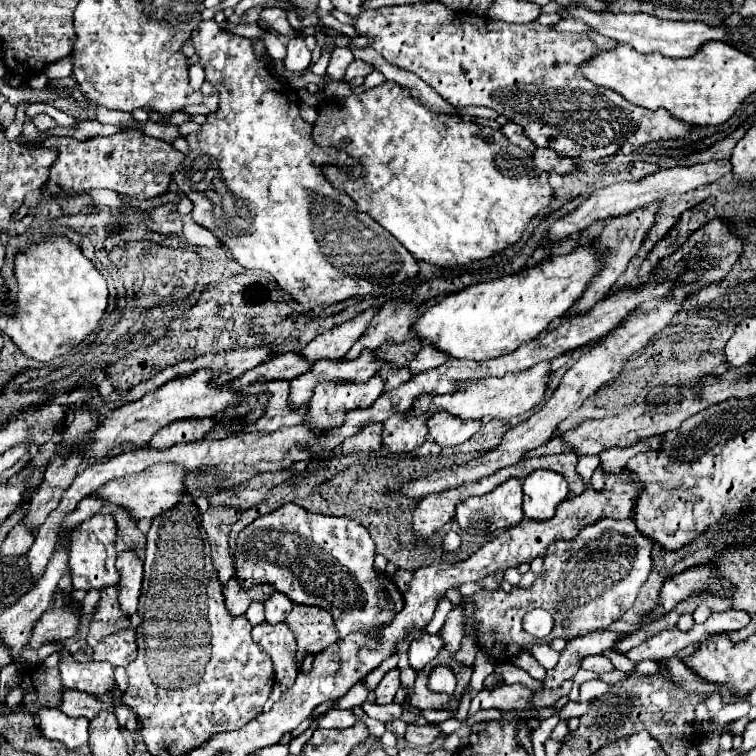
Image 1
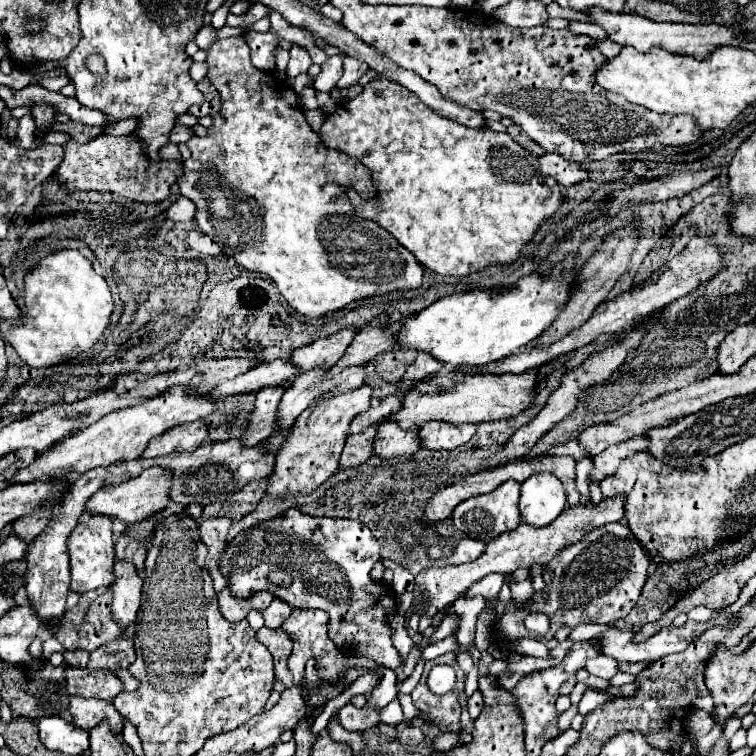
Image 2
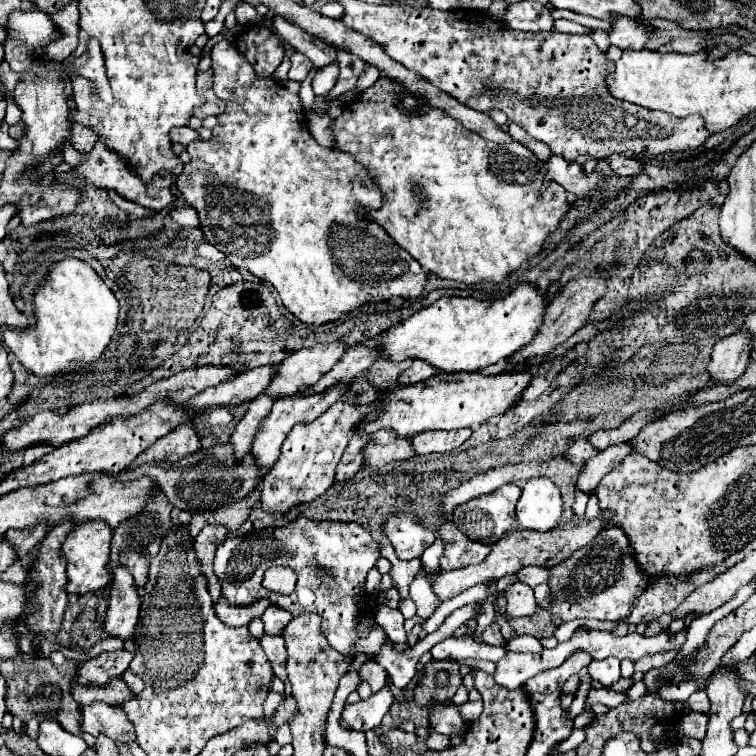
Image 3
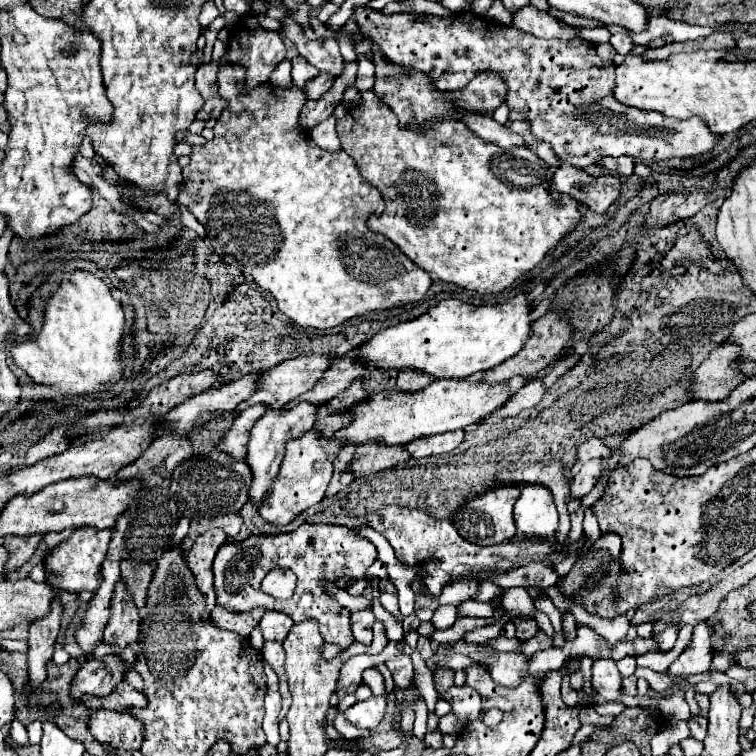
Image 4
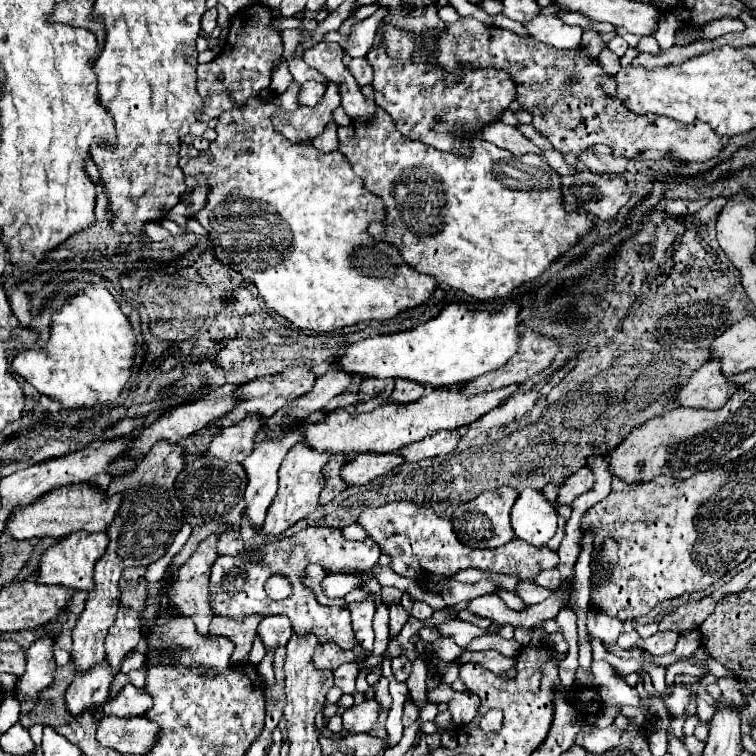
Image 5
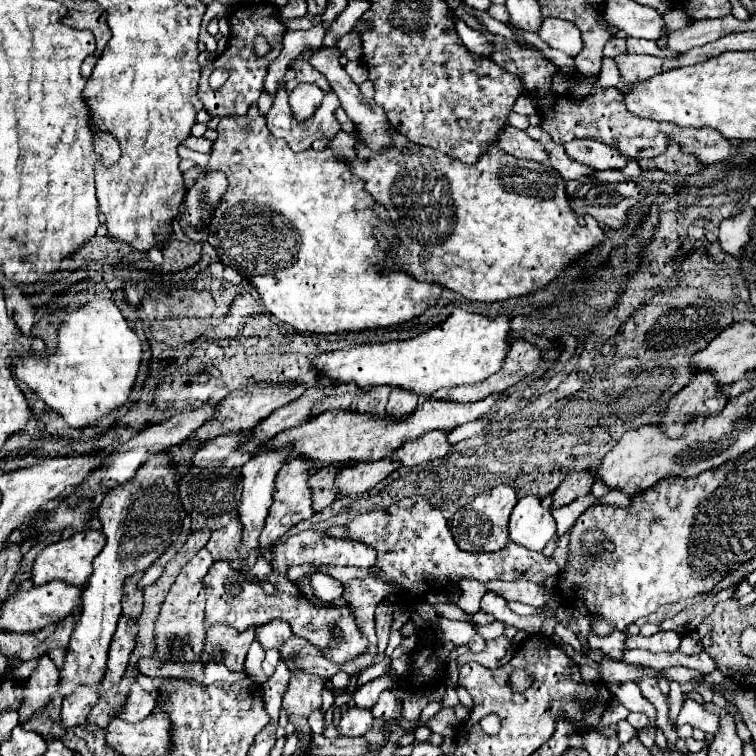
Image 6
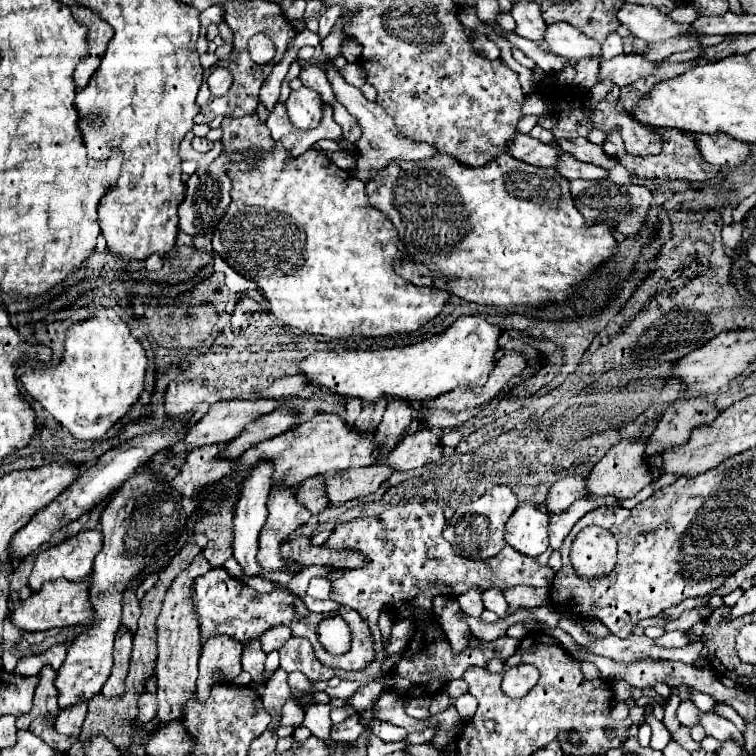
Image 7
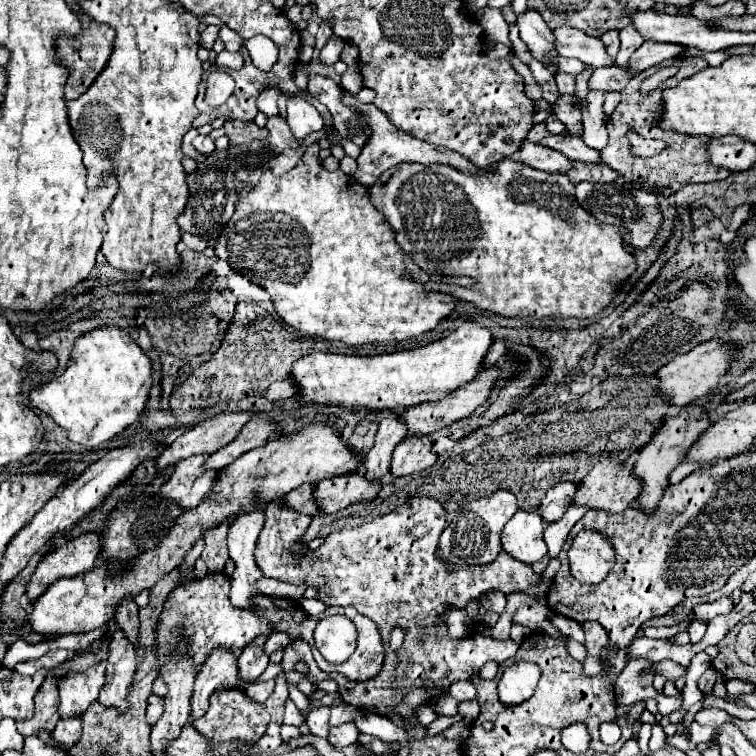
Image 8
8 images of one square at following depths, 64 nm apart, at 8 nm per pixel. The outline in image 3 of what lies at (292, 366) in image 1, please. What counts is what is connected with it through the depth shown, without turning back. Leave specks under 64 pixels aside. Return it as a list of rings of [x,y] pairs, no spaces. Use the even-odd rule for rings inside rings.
[[[266,364],[258,366],[246,372],[240,372],[232,380],[220,382],[216,388],[206,388],[204,392],[190,398],[184,406],[200,412],[204,408],[214,406],[228,406],[228,404],[240,404],[244,400],[254,400],[264,388],[268,388],[268,380],[272,380],[272,372],[276,372],[278,364]]]

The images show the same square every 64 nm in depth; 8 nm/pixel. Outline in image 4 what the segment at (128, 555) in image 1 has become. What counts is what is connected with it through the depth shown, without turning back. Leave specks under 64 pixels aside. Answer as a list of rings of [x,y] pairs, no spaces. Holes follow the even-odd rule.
[[[118,580],[116,596],[112,596],[112,616],[104,628],[104,642],[126,646],[138,640],[138,608],[126,590],[126,582]]]

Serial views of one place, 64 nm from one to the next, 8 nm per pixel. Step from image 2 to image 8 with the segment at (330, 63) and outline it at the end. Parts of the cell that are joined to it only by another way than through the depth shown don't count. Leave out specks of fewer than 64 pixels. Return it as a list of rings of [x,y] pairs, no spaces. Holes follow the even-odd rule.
[[[296,94],[288,98],[288,118],[286,120],[296,138],[304,138],[310,132],[324,128],[324,120],[320,112],[310,104],[310,100],[306,100],[304,94]]]

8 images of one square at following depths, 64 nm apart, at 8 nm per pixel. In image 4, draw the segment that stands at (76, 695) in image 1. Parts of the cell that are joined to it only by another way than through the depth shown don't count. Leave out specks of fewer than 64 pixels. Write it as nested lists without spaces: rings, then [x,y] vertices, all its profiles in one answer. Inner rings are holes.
[[[104,708],[90,710],[88,730],[98,742],[112,748],[138,750],[142,744],[140,720],[132,718],[128,712],[108,712]]]

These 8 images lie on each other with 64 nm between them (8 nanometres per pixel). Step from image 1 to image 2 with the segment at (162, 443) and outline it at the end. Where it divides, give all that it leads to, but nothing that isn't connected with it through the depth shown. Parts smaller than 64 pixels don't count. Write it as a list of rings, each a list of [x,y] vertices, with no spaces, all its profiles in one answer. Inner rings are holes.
[[[196,420],[192,424],[180,424],[164,432],[164,436],[156,436],[156,440],[148,442],[148,448],[142,452],[142,458],[166,456],[170,452],[192,452],[208,438],[208,424]]]

